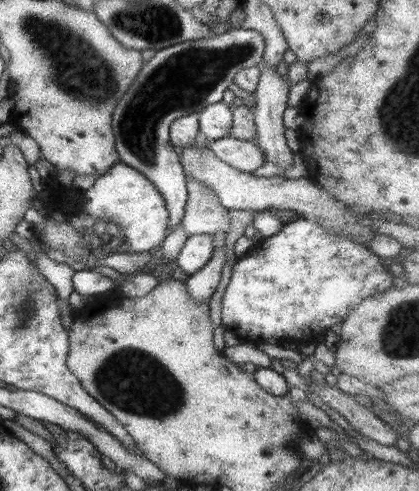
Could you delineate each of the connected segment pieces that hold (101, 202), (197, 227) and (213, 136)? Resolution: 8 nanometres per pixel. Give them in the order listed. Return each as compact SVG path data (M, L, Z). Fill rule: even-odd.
M117 162L84 191L83 204L79 210L93 219L115 224L125 236L129 253L145 253L160 246L168 232L169 212L157 188L141 172Z
M186 178L187 198L180 224L185 236L211 235L229 231L230 222L227 208L223 208L217 196L201 182Z
M222 101L208 104L198 113L200 137L208 142L227 137L232 125L232 110Z

